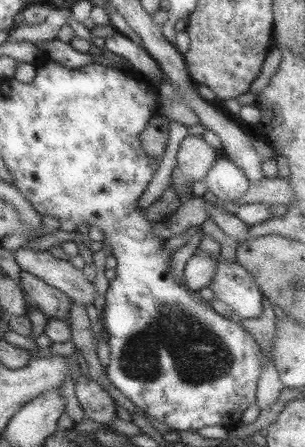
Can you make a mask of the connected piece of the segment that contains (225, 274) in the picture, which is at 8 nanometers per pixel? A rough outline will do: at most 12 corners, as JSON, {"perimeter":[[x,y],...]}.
{"perimeter":[[222,258],[214,300],[233,309],[236,320],[257,318],[265,308],[255,277]]}

